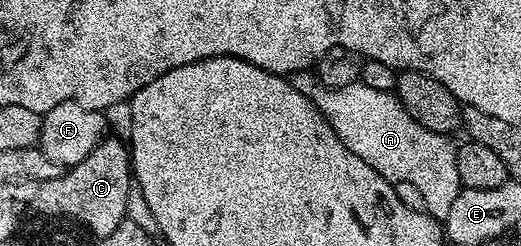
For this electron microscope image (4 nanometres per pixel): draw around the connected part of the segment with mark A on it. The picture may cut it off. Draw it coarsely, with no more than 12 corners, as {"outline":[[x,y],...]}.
{"outline":[[289,80],[341,144],[447,219],[456,143],[421,128],[392,92]]}

